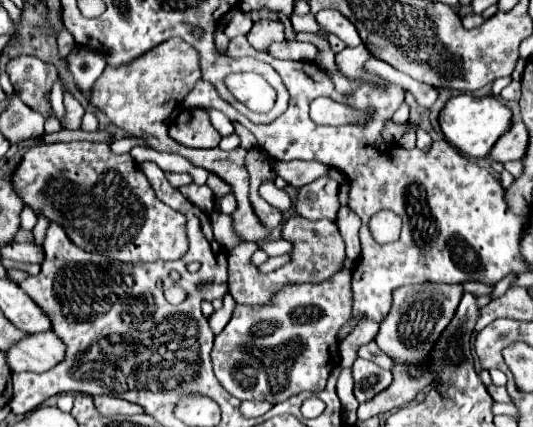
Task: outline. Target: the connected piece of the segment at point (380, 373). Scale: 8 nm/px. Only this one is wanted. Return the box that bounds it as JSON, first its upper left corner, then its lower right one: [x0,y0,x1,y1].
[354,359,392,403]

